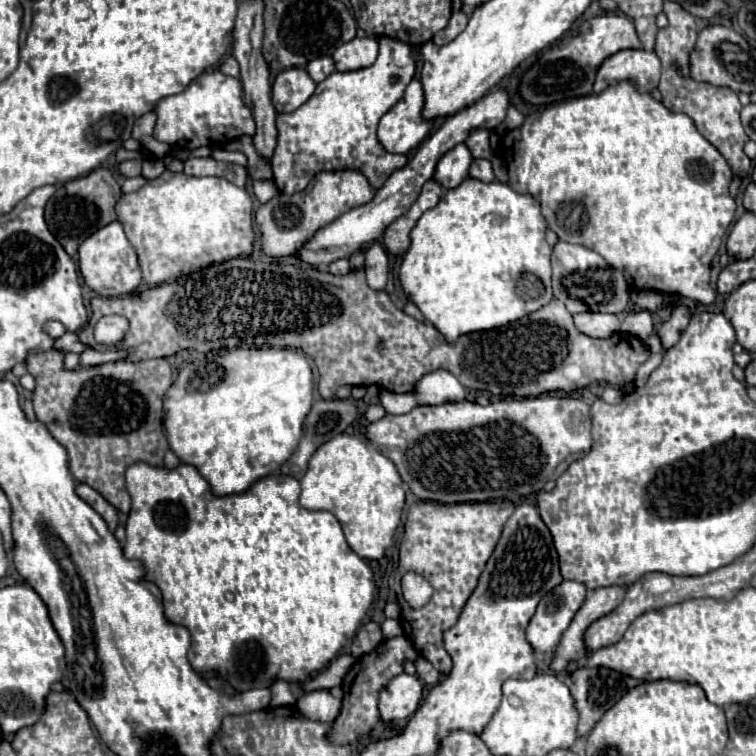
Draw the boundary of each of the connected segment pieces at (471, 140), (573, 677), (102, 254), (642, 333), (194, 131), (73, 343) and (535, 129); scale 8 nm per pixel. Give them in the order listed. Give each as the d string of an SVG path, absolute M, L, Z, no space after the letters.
M483 128L473 130L473 134L469 134L465 144L469 146L473 158L487 158L487 160L491 160L493 152L491 152L491 146L489 146L489 130L483 130Z
M577 668L575 672L571 672L565 680L565 684L571 688L571 694L577 702L577 710L579 710L579 736L587 736L591 732L591 728L599 722L599 718L633 686L637 686L641 680L635 680L631 676L619 674L615 670L609 668Z
M111 222L109 226L97 230L79 246L79 272L85 284L99 292L101 296L123 296L141 288L141 270L137 264L137 254L129 244L123 226L119 222Z
M635 310L629 312L627 318L621 324L623 332L629 332L637 338L641 338L643 342L649 338L649 334L653 332L653 322L651 322L651 314L647 310Z
M219 70L203 72L191 86L175 96L161 98L155 106L157 124L153 138L169 144L171 150L195 150L201 146L225 146L241 134L253 136L255 122L251 110L243 102L243 84Z
M65 332L63 336L55 338L53 348L59 350L59 352L77 352L77 354L81 354L87 346L83 346L83 344L77 340L77 336L75 336L73 332Z
M619 82L615 86L609 86L601 94L589 94L581 98L573 98L555 106L547 106L543 110L537 110L529 114L523 122L523 140L521 140L521 128L509 132L509 150L505 150L505 164L509 170L509 186L519 194L529 194L541 204L541 214L547 220L549 228L559 236L563 242L581 244L585 248L593 248L597 254L601 254L613 268L621 270L625 274L625 280L629 288L633 290L659 290L665 294L679 294L683 298L711 304L715 302L715 292L709 286L711 276L711 260L715 258L719 244L735 216L735 200L729 196L729 184L733 180L733 172L727 164L727 160L719 154L719 150L707 142L695 128L695 122L687 114L677 114L667 110L663 104L655 102L649 94L641 94L631 82Z

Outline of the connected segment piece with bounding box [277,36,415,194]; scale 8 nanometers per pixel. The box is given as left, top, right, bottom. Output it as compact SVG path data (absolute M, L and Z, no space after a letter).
M381 36L379 40L379 58L371 68L361 68L355 72L333 72L329 78L317 84L315 94L295 112L279 114L277 126L279 126L279 192L283 194L295 194L301 192L313 178L313 174L323 170L361 170L365 178L369 180L371 188L377 190L383 186L383 182L393 174L395 170L403 168L407 164L407 158L403 154L389 154L383 150L383 146L377 140L377 124L379 118L395 106L407 84L411 82L415 74L415 62L411 58L409 44L401 40L393 40L389 36Z

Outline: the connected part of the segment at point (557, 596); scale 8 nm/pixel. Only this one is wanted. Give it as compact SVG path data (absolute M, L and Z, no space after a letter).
M563 580L541 598L535 616L527 626L527 640L535 652L551 652L559 644L585 598L587 586L575 580Z

